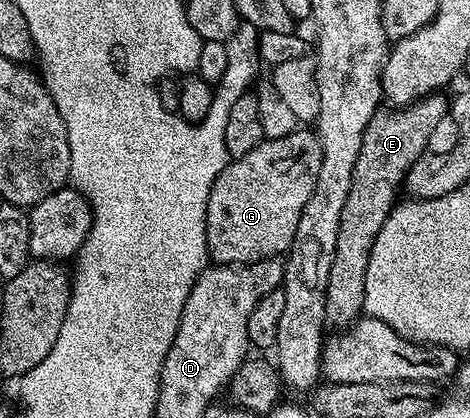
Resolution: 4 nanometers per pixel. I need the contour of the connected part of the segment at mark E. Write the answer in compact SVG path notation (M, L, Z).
M435 93L433 95L426 95L423 99L416 100L415 103L409 103L407 107L401 109L379 109L372 119L368 121L368 129L364 129L364 141L360 145L360 157L356 157L356 169L352 169L352 189L348 189L348 201L344 201L344 209L340 213L340 229L336 233L336 253L332 257L332 273L328 273L328 289L325 297L325 317L327 324L334 329L345 329L351 323L358 321L366 302L366 274L368 273L368 257L374 253L374 246L376 245L376 237L381 233L384 224L389 223L392 212L395 210L398 199L398 187L400 188L406 182L406 174L410 172L410 166L421 157L424 149L428 145L428 141L432 137L432 133L436 129L436 125L440 125L440 121L446 116L448 110L448 99L445 99L445 94Z

